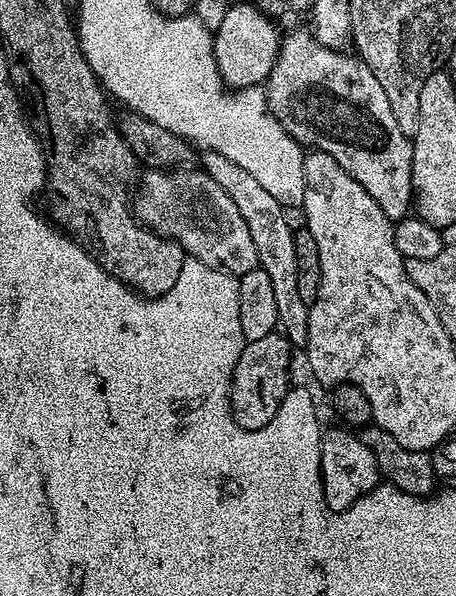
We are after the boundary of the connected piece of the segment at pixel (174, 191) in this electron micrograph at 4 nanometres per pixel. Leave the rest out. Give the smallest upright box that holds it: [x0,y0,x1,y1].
[132,166,259,278]

